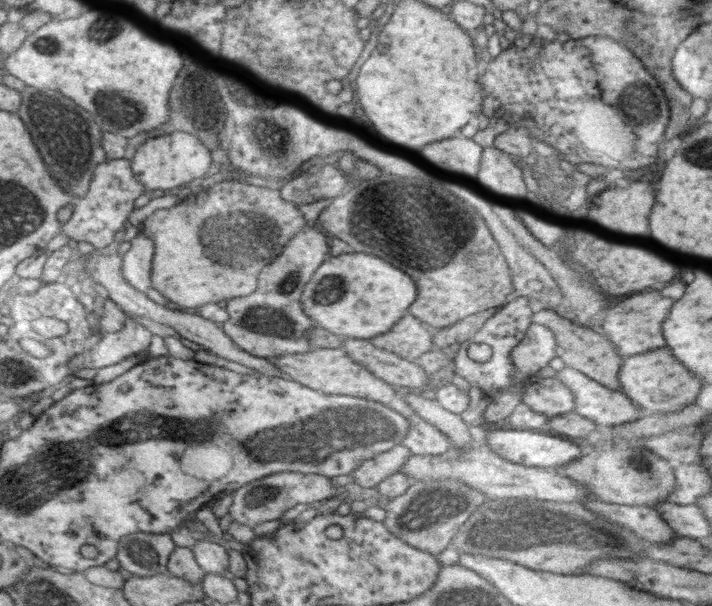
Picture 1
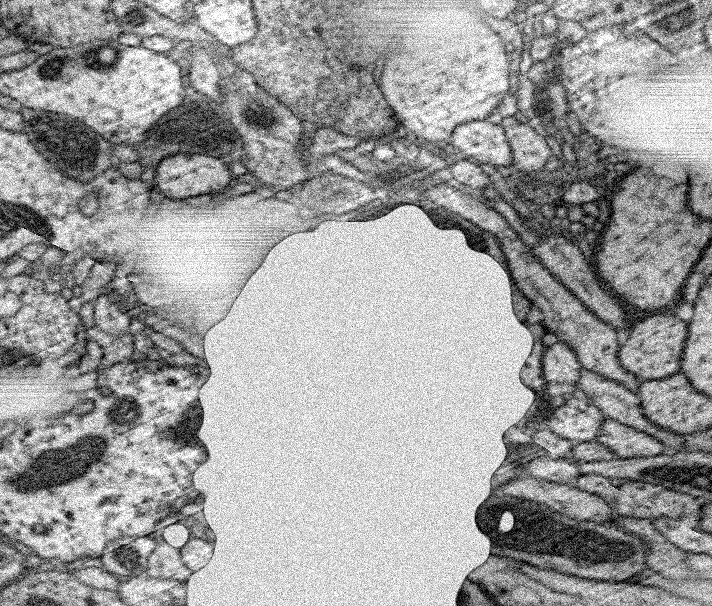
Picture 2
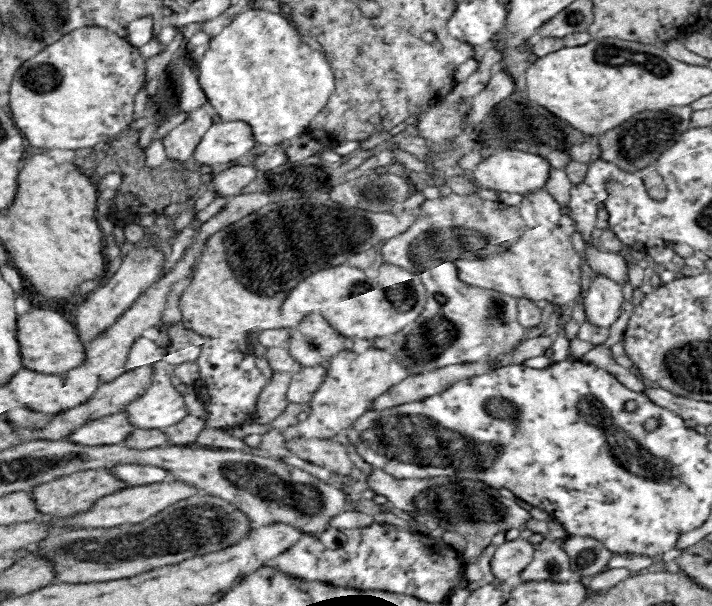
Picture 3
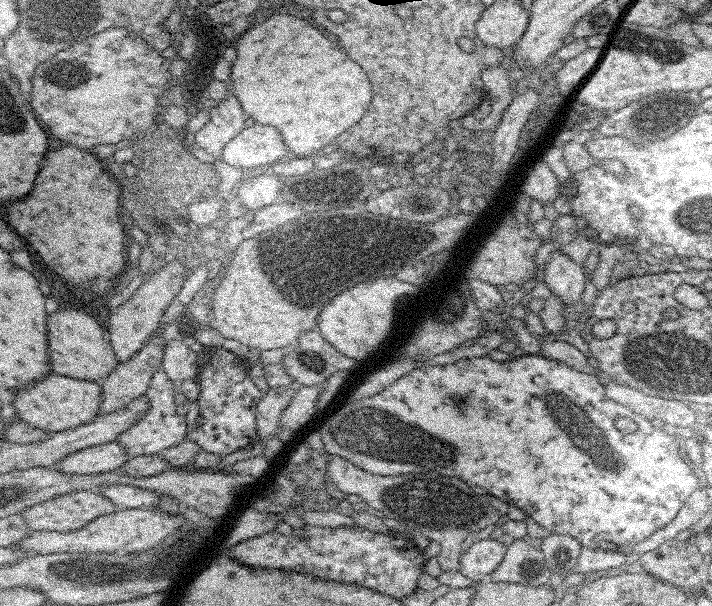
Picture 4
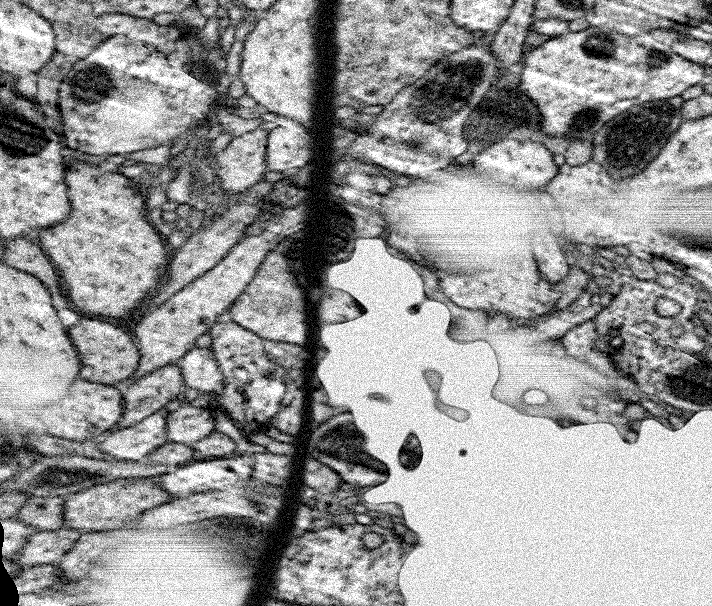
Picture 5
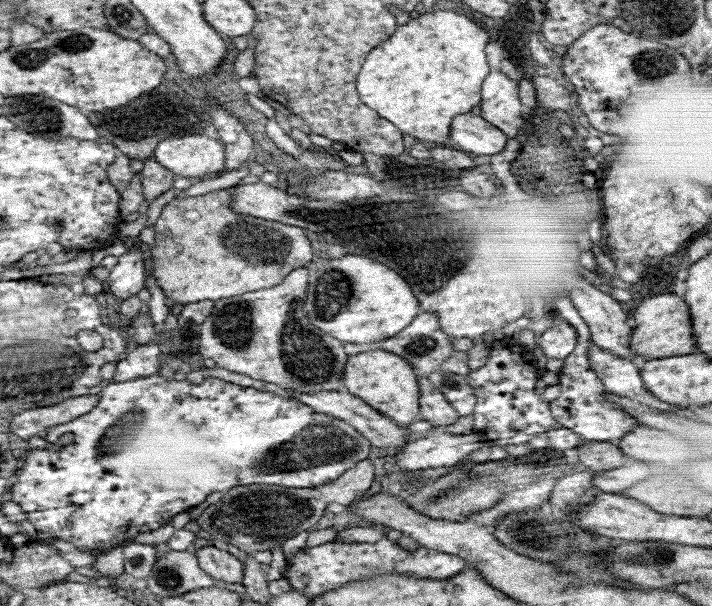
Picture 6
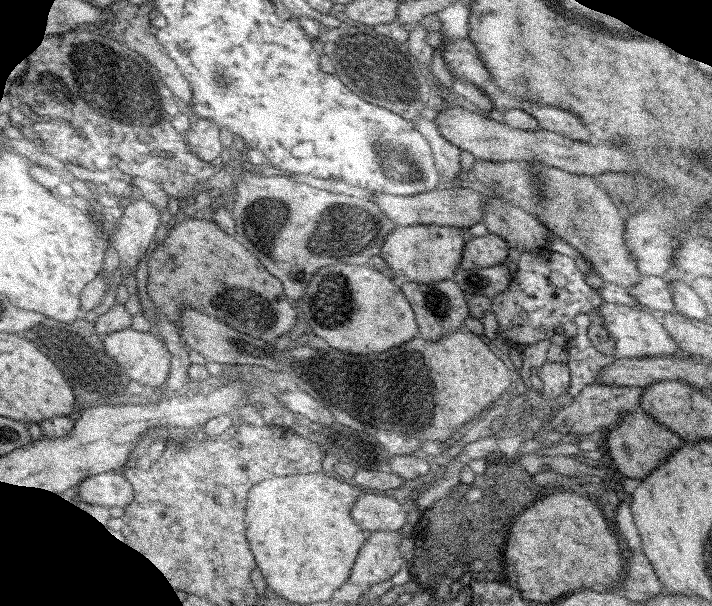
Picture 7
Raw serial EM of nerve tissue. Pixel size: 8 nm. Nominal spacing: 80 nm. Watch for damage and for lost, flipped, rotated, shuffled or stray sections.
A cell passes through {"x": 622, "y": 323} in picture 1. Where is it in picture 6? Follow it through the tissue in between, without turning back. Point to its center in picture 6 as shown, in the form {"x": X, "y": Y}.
{"x": 661, "y": 329}

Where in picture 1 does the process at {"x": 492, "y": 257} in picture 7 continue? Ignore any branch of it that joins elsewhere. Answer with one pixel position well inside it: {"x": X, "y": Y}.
{"x": 394, "y": 370}

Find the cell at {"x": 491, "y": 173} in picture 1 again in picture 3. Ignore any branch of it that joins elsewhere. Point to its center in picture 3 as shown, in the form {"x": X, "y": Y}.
{"x": 178, "y": 146}

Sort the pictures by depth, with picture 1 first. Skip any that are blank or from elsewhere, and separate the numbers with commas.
1, 5, 2, 3, 4, 6, 7

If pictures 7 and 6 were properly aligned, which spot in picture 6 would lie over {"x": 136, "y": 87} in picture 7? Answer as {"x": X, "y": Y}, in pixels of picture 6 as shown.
{"x": 56, "y": 379}

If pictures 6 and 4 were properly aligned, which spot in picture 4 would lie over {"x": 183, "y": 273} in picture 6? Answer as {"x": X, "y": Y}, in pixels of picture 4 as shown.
{"x": 499, "y": 253}

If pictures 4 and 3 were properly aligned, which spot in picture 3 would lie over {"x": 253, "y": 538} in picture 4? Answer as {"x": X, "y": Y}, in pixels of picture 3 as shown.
{"x": 290, "y": 545}

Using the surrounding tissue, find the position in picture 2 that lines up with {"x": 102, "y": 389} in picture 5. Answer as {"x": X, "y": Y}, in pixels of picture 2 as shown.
{"x": 652, "y": 388}

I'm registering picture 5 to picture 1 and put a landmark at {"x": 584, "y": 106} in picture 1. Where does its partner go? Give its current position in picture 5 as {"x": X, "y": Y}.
{"x": 152, "y": 92}

